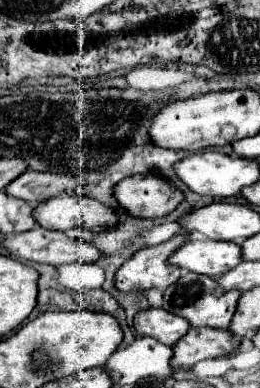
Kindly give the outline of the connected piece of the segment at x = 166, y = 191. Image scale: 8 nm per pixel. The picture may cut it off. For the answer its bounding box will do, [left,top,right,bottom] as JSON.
[115,175,183,219]

